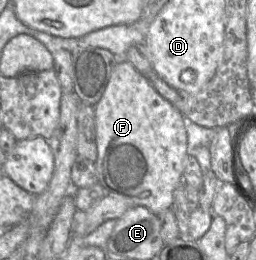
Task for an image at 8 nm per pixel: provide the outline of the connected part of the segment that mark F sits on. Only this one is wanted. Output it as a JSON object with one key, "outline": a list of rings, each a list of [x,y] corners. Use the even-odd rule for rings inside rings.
{"outline":[[[125,59],[114,66],[100,101],[94,106],[97,159],[95,163],[98,183],[107,192],[128,207],[143,206],[155,215],[172,207],[173,193],[183,184],[183,172],[188,155],[187,120],[170,102],[164,99]]]}

